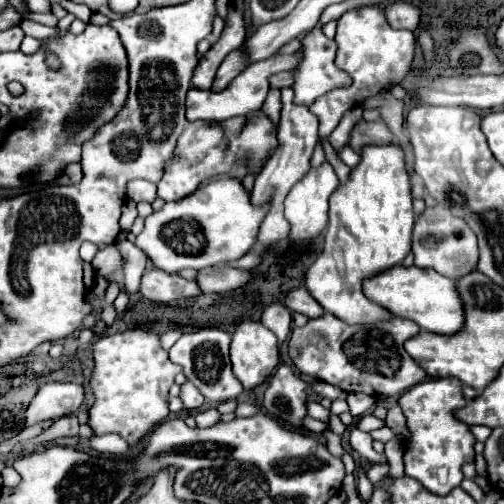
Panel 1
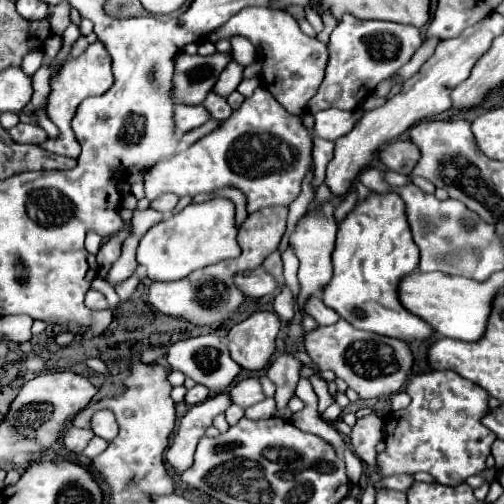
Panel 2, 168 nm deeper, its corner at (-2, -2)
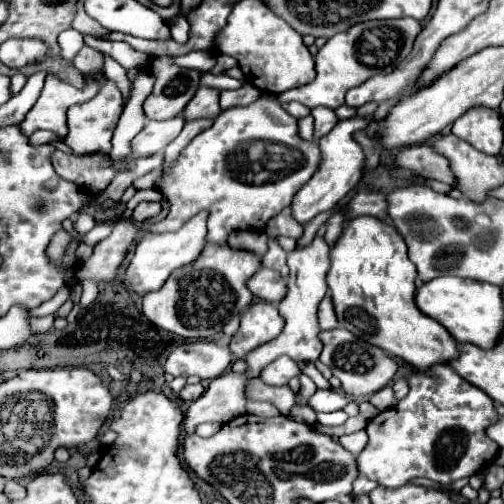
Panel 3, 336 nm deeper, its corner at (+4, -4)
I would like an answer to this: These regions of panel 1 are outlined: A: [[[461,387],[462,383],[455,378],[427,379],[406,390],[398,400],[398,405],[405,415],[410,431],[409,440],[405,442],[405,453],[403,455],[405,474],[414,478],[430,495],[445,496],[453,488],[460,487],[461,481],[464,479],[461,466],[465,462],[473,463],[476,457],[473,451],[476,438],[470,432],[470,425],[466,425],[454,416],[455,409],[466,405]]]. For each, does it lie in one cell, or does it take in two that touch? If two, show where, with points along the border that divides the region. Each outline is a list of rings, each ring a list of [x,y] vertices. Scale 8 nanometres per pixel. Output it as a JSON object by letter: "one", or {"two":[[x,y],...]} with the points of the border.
{"A":"one"}

